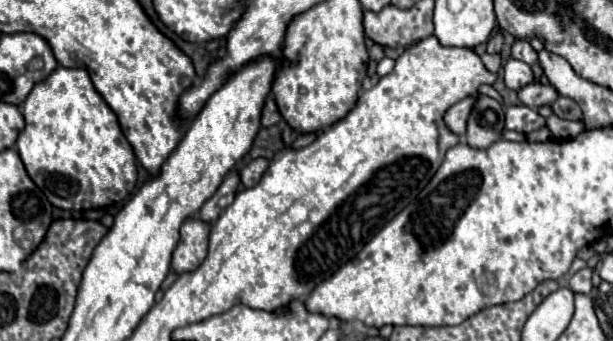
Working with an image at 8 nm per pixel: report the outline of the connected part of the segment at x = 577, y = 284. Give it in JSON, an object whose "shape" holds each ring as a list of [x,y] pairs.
{"shape":[[[582,268],[574,276],[570,276],[570,290],[580,292],[580,294],[590,294],[592,292],[592,274],[594,268]]]}

